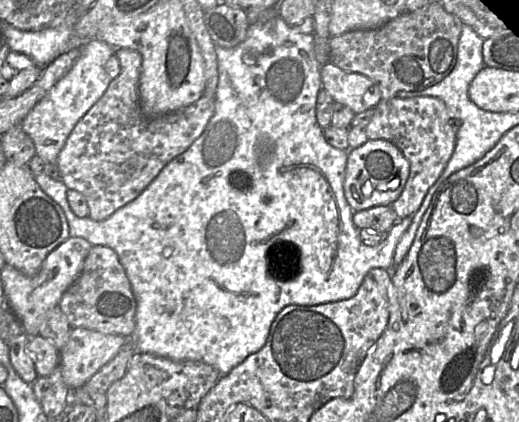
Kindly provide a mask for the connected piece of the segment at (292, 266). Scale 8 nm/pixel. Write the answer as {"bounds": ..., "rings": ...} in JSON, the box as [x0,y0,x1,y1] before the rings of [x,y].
{"bounds":[34,17,412,375],"rings":[[[281,17],[264,23],[250,24],[246,38],[235,47],[216,45],[218,81],[215,94],[215,111],[202,134],[182,154],[170,161],[155,179],[133,201],[116,210],[102,221],[89,217],[79,218],[67,201],[68,188],[61,180],[53,180],[44,173],[34,176],[40,188],[63,210],[71,237],[86,239],[92,246],[107,246],[118,256],[130,282],[137,307],[135,330],[129,338],[136,352],[148,353],[175,361],[199,361],[211,365],[221,375],[229,373],[249,355],[264,346],[271,324],[277,314],[289,305],[318,305],[353,297],[366,274],[373,268],[394,269],[397,244],[412,222],[412,216],[399,219],[384,235],[377,246],[366,246],[359,238],[352,221],[353,210],[345,199],[343,183],[348,151],[330,146],[324,139],[316,121],[315,105],[322,89],[320,65],[315,59],[314,35],[296,31]]]}

